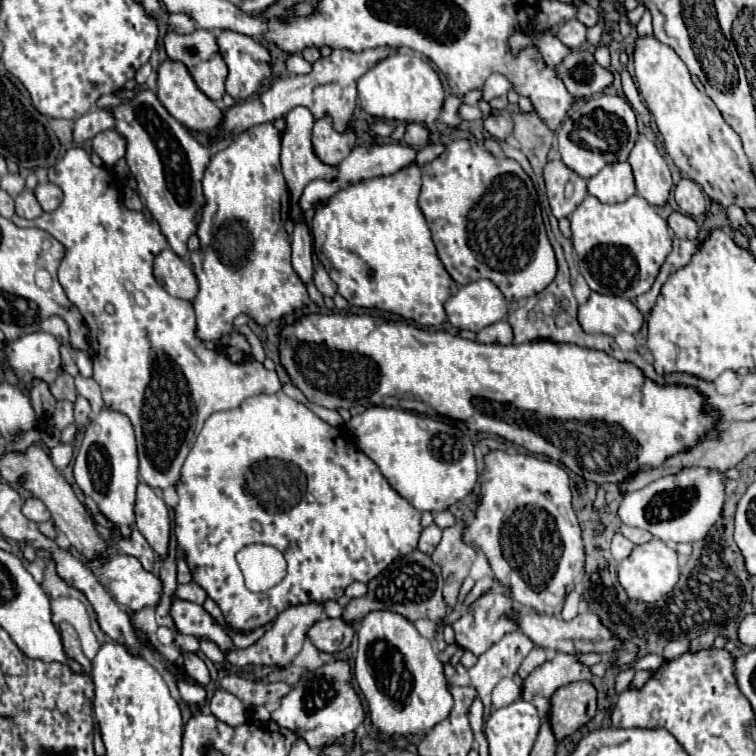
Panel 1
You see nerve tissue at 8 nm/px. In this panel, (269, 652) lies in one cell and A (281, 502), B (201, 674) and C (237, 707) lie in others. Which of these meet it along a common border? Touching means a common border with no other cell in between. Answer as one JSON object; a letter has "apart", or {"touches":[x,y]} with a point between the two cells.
{"A":{"touches":[298,604]},"B":"apart","C":"apart"}

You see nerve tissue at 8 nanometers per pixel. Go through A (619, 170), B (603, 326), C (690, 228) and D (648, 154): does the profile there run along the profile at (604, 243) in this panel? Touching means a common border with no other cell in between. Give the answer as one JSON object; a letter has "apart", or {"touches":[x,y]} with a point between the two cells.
{"A":{"touches":[610,203]},"B":{"touches":[613,294]},"C":{"touches":[669,228]},"D":{"touches":[646,199]}}

